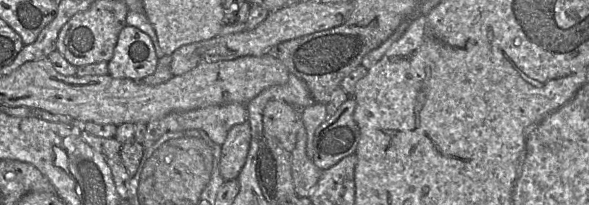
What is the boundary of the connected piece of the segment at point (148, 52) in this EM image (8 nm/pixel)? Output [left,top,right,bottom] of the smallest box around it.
[108,25,158,81]

